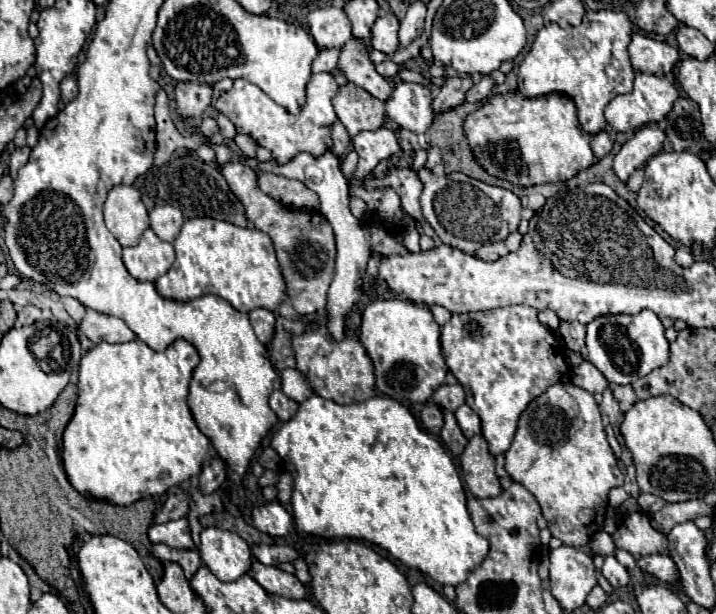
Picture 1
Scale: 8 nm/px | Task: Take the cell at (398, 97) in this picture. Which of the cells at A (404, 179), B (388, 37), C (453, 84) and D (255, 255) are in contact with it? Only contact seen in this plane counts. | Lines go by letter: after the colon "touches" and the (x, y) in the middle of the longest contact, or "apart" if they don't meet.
A: apart
B: apart
C: touches (431, 104)
D: apart

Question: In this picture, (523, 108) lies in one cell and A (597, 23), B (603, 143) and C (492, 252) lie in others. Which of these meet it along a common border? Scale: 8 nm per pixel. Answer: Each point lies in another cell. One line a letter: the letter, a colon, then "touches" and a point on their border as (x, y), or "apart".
A: touches (565, 95)
B: touches (591, 148)
C: apart

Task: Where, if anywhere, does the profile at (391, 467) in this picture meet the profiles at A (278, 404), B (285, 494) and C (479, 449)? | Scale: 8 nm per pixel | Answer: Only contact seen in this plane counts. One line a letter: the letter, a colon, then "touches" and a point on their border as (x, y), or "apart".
A: touches (293, 416)
B: touches (292, 486)
C: touches (461, 479)

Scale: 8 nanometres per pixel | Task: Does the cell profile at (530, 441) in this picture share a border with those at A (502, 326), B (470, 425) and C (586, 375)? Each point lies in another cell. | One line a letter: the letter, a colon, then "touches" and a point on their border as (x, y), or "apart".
A: touches (525, 408)
B: apart
C: touches (582, 388)

